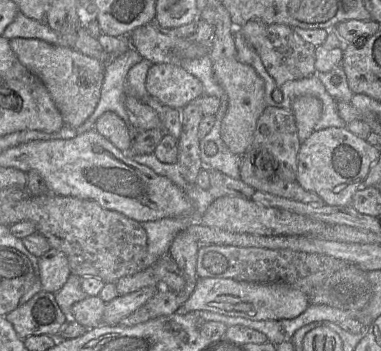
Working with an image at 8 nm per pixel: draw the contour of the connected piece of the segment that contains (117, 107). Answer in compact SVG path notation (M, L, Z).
M129 48L120 54L112 56L112 60L105 65L100 100L88 119L75 128L77 134L94 129L97 119L106 112L116 113L126 122L129 128L132 125L134 130L142 131L137 129L132 122L130 123L125 107L125 99L127 96L128 71L143 57L134 48Z

